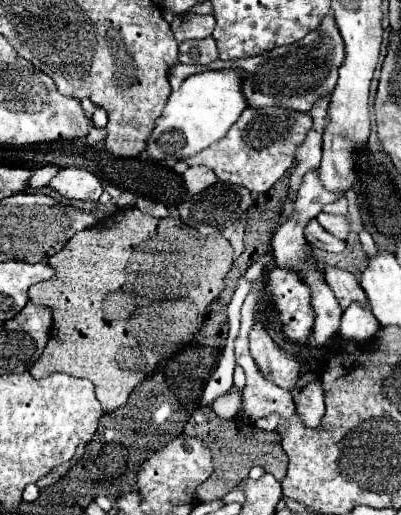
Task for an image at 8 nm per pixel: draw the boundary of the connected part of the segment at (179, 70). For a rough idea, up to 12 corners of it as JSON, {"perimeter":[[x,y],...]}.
{"perimeter":[[176,64],[170,68],[170,84],[176,90],[184,78],[202,72],[202,66]]}

